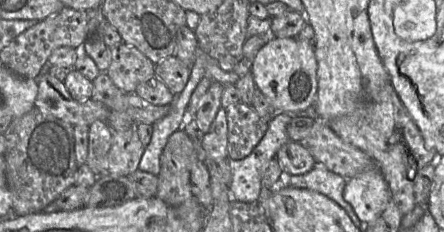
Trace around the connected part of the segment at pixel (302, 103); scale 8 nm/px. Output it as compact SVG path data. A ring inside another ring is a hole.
M274 37L258 51L251 72L256 84L275 108L276 114L300 114L314 105L318 90L318 63L313 45L298 38Z

